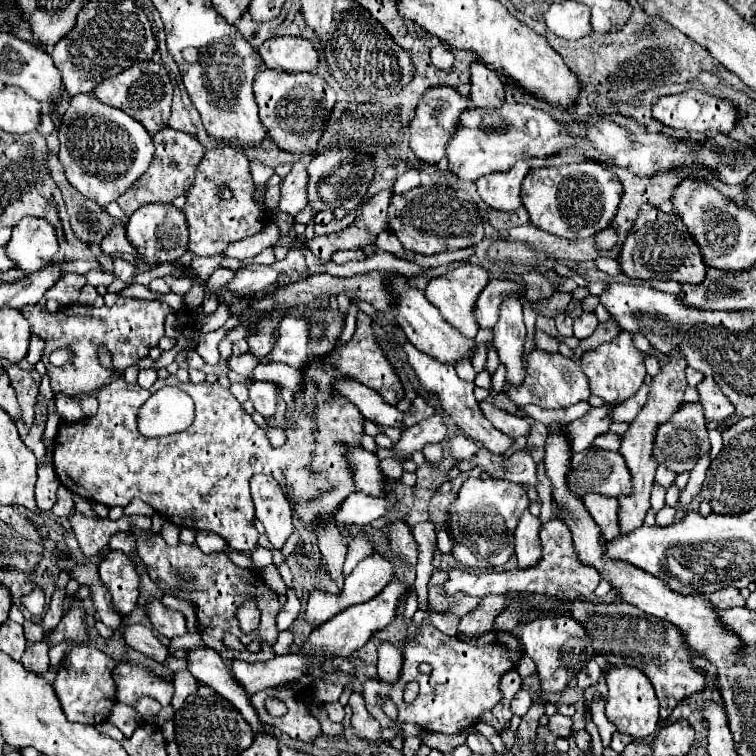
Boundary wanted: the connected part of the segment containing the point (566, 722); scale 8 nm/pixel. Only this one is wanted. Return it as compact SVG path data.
M553 714L553 716L549 718L547 728L549 728L555 736L569 738L569 736L571 736L571 718L569 718L569 716L561 716L561 714Z

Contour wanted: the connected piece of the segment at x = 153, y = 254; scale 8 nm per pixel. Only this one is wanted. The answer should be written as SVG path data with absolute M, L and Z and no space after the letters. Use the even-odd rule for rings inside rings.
M147 204L147 206L141 206L129 218L125 228L127 228L127 240L131 242L131 246L137 250L137 254L141 256L141 260L147 266L175 262L187 250L187 240L189 240L187 222L185 222L183 212L177 210L173 204Z

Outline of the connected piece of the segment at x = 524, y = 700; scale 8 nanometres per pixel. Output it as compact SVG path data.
M519 690L519 692L515 694L515 698L511 700L511 712L513 712L515 716L525 716L525 712L531 708L531 704L533 704L533 700L531 700L529 692Z

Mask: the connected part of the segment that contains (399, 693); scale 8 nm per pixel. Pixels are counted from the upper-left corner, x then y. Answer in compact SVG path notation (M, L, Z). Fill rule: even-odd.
M429 624L423 626L413 640L405 642L403 656L405 660L403 660L399 682L395 684L387 684L383 680L365 682L363 698L369 714L377 718L383 728L391 728L397 722L409 722L429 732L457 734L469 726L475 726L479 714L483 714L485 710L493 710L493 706L503 700L503 692L499 690L499 680L505 672L513 670L519 664L523 656L523 648L521 648L521 640L513 638L509 632L489 630L481 636L461 636L461 634L447 636ZM421 662L431 664L433 668L431 674L419 672ZM407 682L417 682L421 686L421 692L413 704L403 702L403 690ZM381 698L389 698L395 702L399 710L395 722L379 706Z

